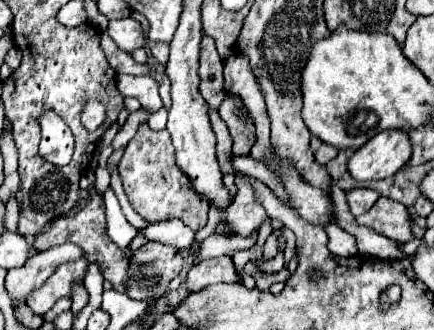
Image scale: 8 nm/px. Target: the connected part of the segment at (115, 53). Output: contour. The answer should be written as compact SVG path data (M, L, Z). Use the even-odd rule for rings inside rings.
M106 32L100 34L100 44L104 48L104 56L108 56L108 64L112 64L112 68L116 72L134 74L134 76L146 76L148 74L148 66L146 64L136 64L128 52L120 52L116 48L114 40Z

